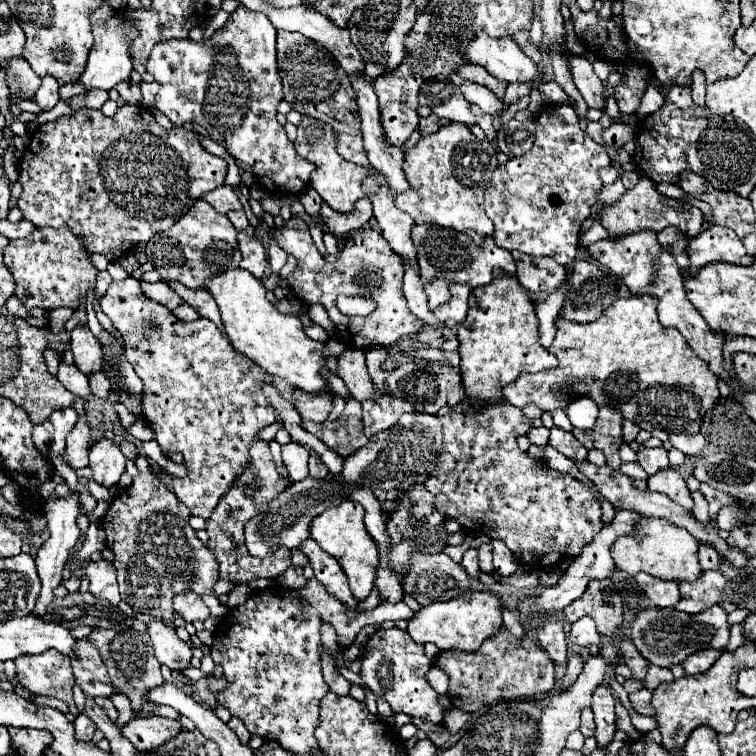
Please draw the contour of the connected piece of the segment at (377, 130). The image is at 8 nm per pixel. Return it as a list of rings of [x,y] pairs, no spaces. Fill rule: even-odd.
[[[352,74],[350,76],[352,80],[352,86],[356,90],[356,96],[358,96],[358,108],[360,108],[360,118],[362,118],[362,132],[364,132],[364,146],[368,150],[368,160],[370,160],[370,166],[374,172],[378,172],[380,176],[386,178],[388,186],[396,192],[406,192],[410,190],[410,184],[402,172],[402,164],[404,164],[404,152],[396,146],[388,146],[386,144],[386,138],[382,138],[382,122],[380,122],[380,110],[378,110],[378,98],[374,94],[374,88],[372,88],[372,82],[362,76],[362,74]]]

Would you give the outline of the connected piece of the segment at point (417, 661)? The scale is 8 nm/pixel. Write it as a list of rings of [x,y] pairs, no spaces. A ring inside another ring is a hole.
[[[390,628],[384,632],[376,632],[368,640],[368,644],[360,656],[360,662],[362,662],[362,670],[360,670],[362,682],[376,696],[386,698],[386,702],[390,704],[390,708],[394,712],[404,712],[408,716],[418,716],[418,718],[430,720],[434,724],[442,724],[444,708],[438,704],[438,694],[426,682],[426,672],[430,670],[432,662],[424,654],[424,646],[412,642],[412,638],[410,638],[410,634],[406,634],[406,630]]]

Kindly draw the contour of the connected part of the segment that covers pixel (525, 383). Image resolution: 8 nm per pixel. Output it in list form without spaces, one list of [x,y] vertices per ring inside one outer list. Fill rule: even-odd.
[[[632,296],[632,298],[616,300],[610,308],[604,310],[600,320],[590,322],[590,324],[558,320],[558,336],[548,350],[558,358],[558,366],[546,372],[518,376],[510,386],[504,388],[504,398],[510,404],[522,408],[532,402],[540,410],[566,408],[568,406],[566,392],[570,384],[592,378],[588,380],[590,398],[598,406],[604,406],[604,404],[616,406],[626,420],[636,420],[636,424],[644,430],[666,430],[668,434],[670,432],[698,434],[704,414],[712,408],[710,406],[710,378],[716,378],[714,372],[708,368],[708,362],[704,362],[702,358],[694,354],[694,350],[686,344],[684,336],[678,330],[664,328],[658,322],[654,298]]]

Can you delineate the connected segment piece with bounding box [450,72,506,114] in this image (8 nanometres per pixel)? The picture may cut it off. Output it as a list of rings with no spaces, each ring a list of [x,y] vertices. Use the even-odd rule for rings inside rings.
[[[456,72],[450,76],[452,82],[456,86],[460,86],[464,98],[470,102],[470,104],[476,104],[480,106],[486,114],[500,114],[502,110],[506,110],[504,106],[504,100],[500,100],[492,90],[488,90],[486,86],[478,86],[474,82],[466,82],[464,78],[460,78]]]

